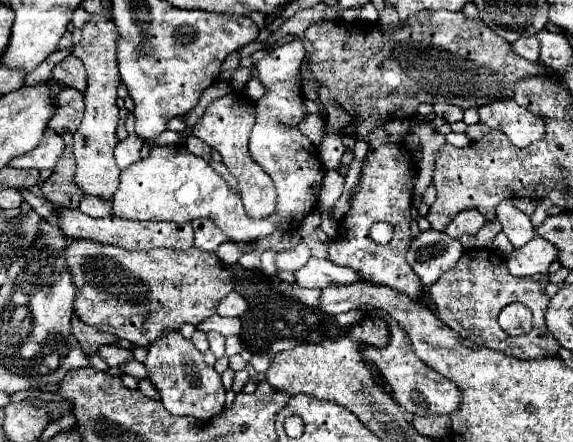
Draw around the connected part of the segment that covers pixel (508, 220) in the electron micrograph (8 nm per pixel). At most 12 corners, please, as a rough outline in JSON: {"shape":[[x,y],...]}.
{"shape":[[511,199],[495,207],[513,247],[535,237],[533,225]]}

